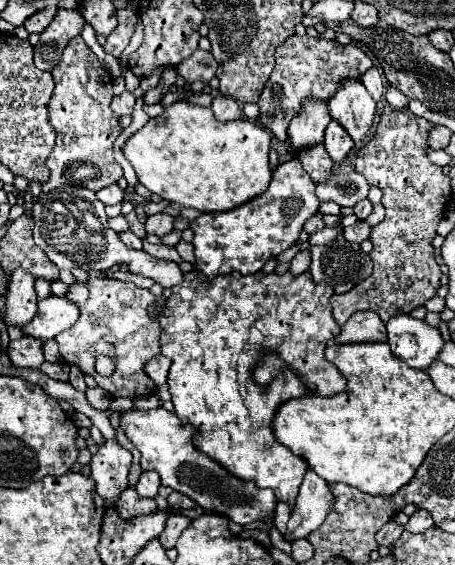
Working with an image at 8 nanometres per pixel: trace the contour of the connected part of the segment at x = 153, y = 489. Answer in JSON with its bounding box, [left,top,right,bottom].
[135,470,161,498]

